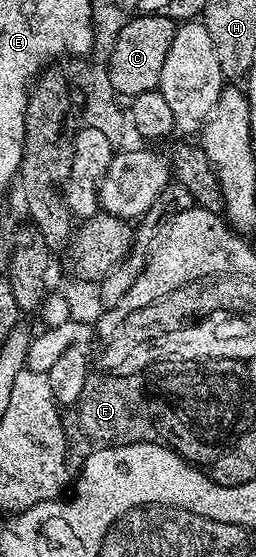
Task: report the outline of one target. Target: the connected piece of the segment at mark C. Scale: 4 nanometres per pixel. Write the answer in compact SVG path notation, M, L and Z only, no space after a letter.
M142 16L129 18L109 49L109 73L107 79L118 97L132 98L144 92L154 91L163 72L163 58L171 50L171 38L177 33L177 24L166 16Z

